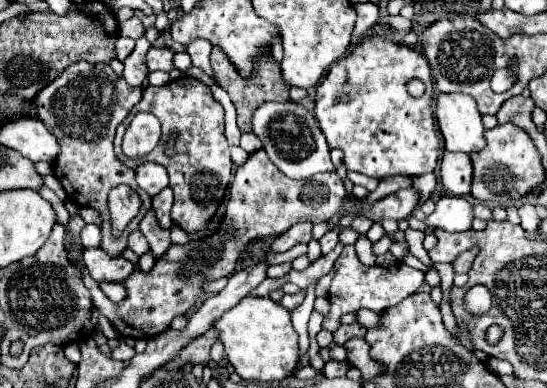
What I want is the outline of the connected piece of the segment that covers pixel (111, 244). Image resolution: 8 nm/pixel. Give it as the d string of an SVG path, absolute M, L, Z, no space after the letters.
M76 62L68 66L54 82L50 82L46 88L38 92L34 98L38 106L38 118L44 122L44 126L54 136L64 136L58 140L62 146L60 156L54 162L54 176L58 176L62 188L68 194L68 200L72 200L78 206L90 206L100 212L102 216L102 244L100 248L110 256L122 256L126 250L126 236L138 230L140 220L150 210L152 198L142 190L142 208L134 222L128 224L122 238L112 238L112 226L108 218L106 198L110 188L118 184L128 184L134 190L136 178L134 170L124 166L116 154L114 154L114 134L116 128L122 124L122 120L128 116L134 104L142 100L142 88L132 88L126 84L122 76L116 76L110 64L90 64L90 62Z

